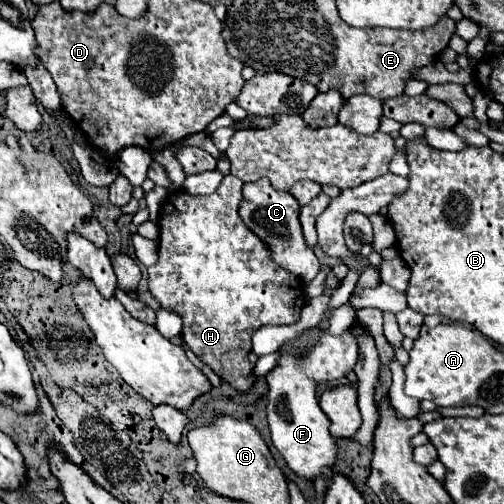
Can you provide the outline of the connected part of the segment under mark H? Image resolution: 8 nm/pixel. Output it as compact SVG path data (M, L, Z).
M227 174L221 186L209 196L191 196L185 190L173 190L165 196L159 214L159 258L147 268L149 290L159 300L163 308L181 312L183 316L183 340L193 350L193 354L207 364L215 374L225 378L239 392L247 392L253 384L253 362L249 362L251 352L251 332L265 324L293 324L299 320L301 308L305 306L305 288L297 276L283 272L271 262L267 246L253 236L253 232L243 224L237 214L241 202L243 182Z

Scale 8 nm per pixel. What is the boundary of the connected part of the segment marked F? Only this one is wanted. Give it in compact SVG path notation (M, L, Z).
M319 328L319 340L307 348L305 356L293 356L281 352L277 366L267 372L267 420L271 440L289 468L303 478L315 480L321 476L325 466L335 462L335 438L329 434L329 420L317 401L317 386L325 380L345 378L353 372L359 358L359 340L353 328L347 328L341 336L333 336L327 328Z

